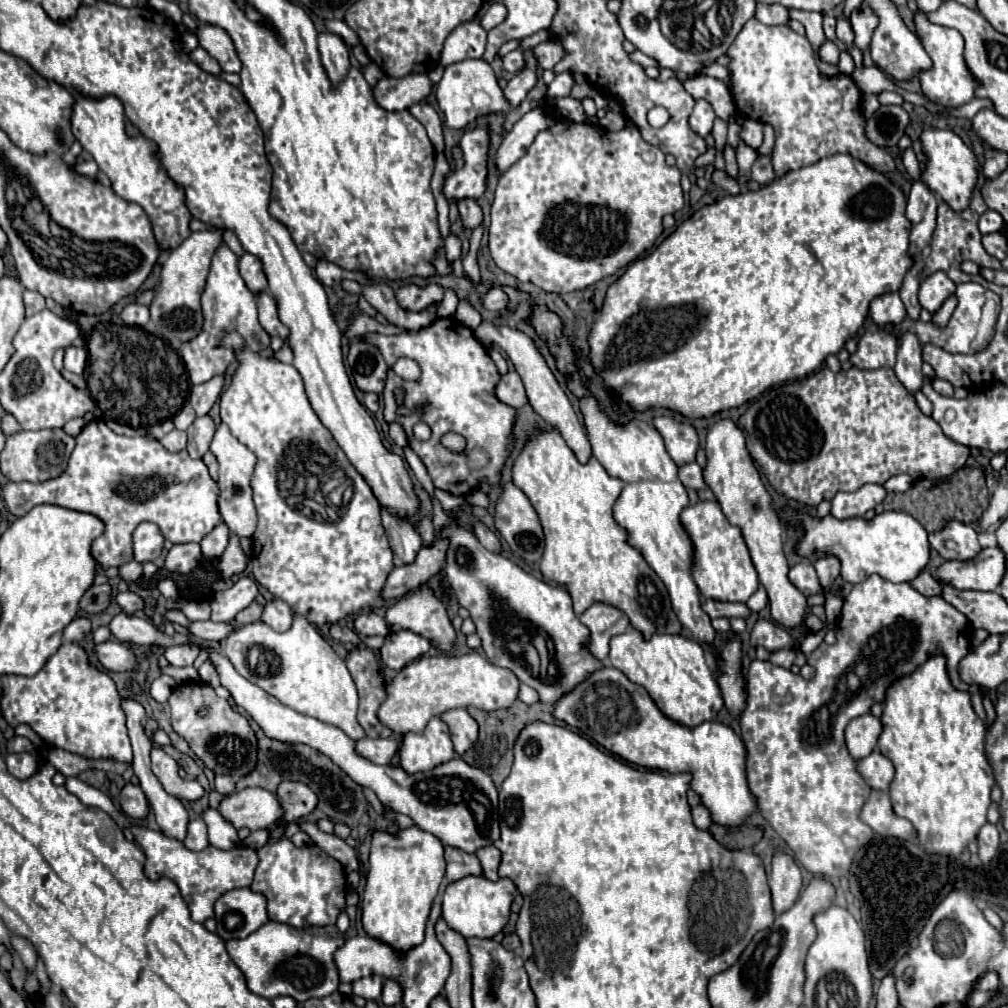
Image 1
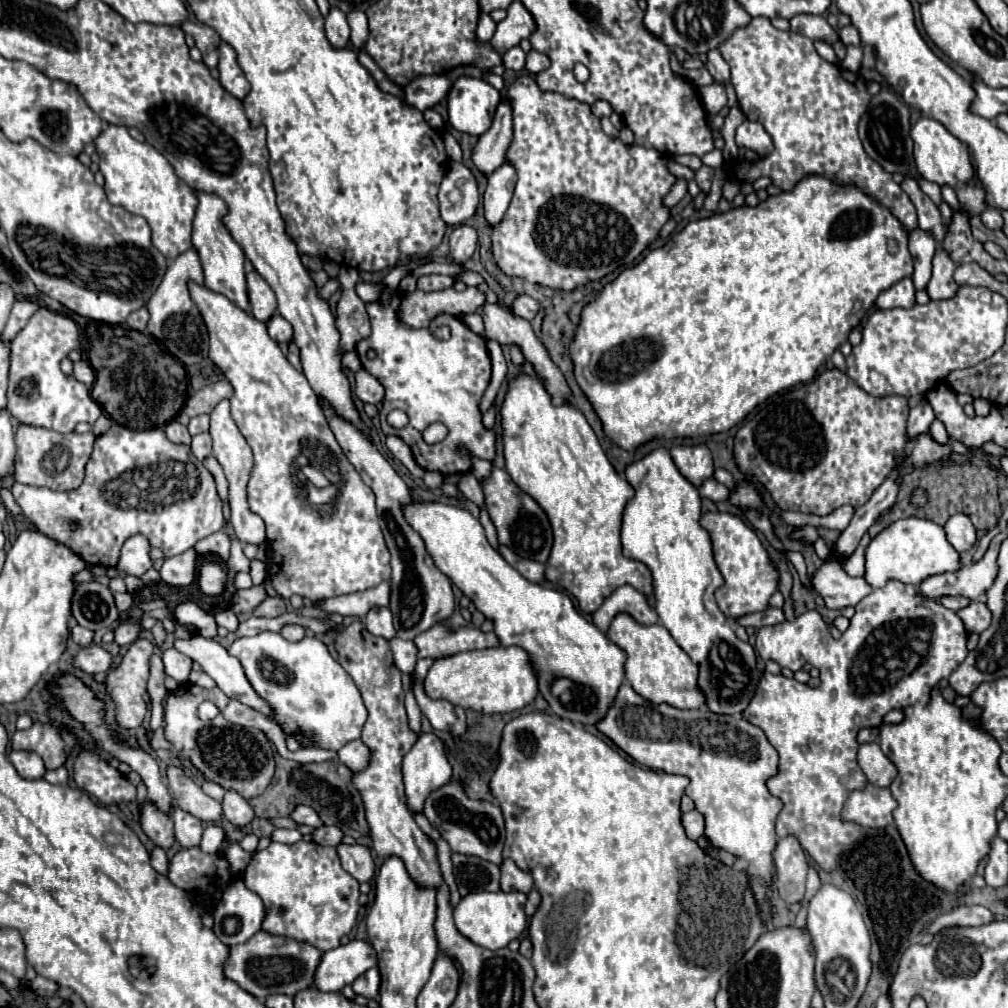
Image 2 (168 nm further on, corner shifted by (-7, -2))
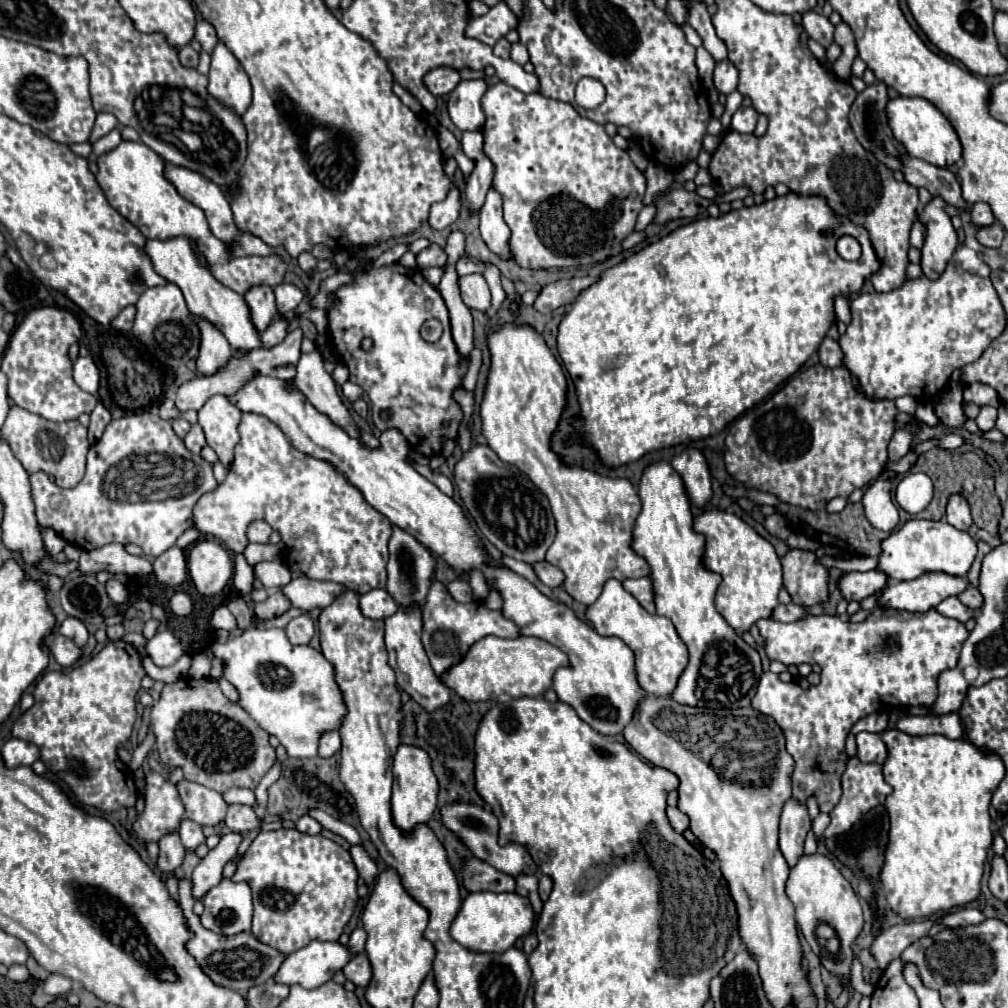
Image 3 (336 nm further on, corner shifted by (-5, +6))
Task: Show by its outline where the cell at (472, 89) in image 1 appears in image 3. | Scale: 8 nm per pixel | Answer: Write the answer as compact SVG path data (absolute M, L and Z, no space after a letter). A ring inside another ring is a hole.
M463 80L451 92L447 108L453 124L459 130L479 130L483 128L483 110L481 98L487 92L485 80Z

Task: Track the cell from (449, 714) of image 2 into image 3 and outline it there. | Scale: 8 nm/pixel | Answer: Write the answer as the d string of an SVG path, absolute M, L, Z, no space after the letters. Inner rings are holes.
M409 604L409 606L399 606L399 610L385 620L385 644L389 652L389 666L393 668L397 676L397 686L407 692L415 702L419 702L425 710L435 710L439 706L447 704L449 698L449 688L435 678L435 672L431 670L429 658L423 650L421 644L421 608L419 604Z

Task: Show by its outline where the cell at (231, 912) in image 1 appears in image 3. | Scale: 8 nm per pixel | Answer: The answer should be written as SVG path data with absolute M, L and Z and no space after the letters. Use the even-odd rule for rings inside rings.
M223 880L205 898L201 924L217 934L235 936L251 930L251 888L245 882Z

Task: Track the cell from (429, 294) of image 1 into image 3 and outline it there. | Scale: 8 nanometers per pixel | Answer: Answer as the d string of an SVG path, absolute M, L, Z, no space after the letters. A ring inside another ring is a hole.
M429 244L425 250L421 250L417 254L417 268L431 268L431 266L443 266L447 262L447 254L441 246L437 244Z

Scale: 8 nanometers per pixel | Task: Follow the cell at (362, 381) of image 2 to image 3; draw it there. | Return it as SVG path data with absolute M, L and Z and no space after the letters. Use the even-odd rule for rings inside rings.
M345 382L345 384L341 386L341 392L343 392L343 396L345 396L349 402L355 402L355 400L359 400L359 398L363 396L363 390L361 390L359 386L355 386L353 382Z

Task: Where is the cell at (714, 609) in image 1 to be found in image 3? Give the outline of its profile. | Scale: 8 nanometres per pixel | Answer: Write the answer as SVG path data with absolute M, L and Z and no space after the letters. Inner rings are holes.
M779 604L775 610L773 610L773 618L779 620L779 622L795 622L795 620L801 620L807 616L807 610L803 606L797 606L797 604Z

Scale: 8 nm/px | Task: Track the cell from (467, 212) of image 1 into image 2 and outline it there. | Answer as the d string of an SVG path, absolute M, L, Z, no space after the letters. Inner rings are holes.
M461 224L459 228L455 228L451 232L449 248L451 248L451 256L457 262L463 262L463 260L471 258L471 254L477 248L477 230L469 224Z

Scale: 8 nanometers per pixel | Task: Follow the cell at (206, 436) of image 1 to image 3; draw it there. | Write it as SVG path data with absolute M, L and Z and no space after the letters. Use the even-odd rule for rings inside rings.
M199 424L191 426L191 430L189 430L189 434L183 438L183 442L185 442L185 448L187 448L189 452L199 454L201 448L207 444L207 442L205 442L205 434L203 434L203 428L201 428Z

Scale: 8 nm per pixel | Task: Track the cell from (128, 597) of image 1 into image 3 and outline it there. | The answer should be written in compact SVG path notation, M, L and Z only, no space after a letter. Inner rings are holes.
M111 578L111 580L107 580L105 586L107 586L107 594L109 594L109 598L111 598L115 604L121 604L121 602L127 600L127 590L125 590L125 584L123 584L121 580Z

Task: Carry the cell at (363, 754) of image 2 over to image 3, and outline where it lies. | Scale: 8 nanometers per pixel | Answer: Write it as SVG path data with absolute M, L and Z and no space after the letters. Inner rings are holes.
M327 730L319 736L319 758L331 758L333 754L339 752L339 732L337 730Z

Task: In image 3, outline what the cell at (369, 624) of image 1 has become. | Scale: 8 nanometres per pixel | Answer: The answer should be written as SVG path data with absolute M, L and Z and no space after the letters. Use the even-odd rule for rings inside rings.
M373 588L373 590L369 590L367 594L361 596L361 610L367 618L385 620L391 614L395 614L397 604L395 604L395 600L391 598L391 594L387 590Z

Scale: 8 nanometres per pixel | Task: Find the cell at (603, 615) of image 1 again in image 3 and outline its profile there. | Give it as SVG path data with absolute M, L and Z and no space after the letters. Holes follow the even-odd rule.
M649 576L635 578L635 580L625 580L623 586L625 586L627 592L631 592L639 600L639 604L647 612L655 614L655 594L653 594L653 582L651 582Z

